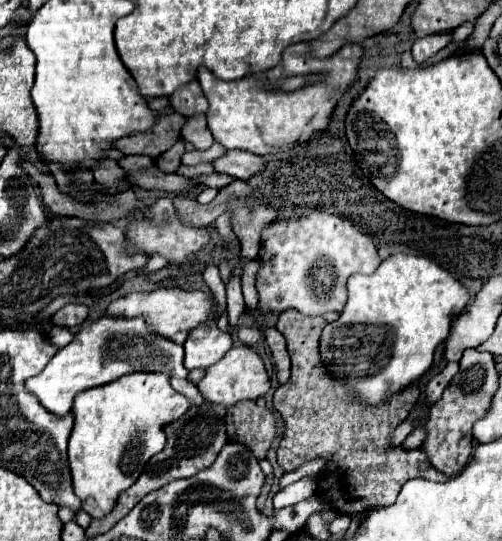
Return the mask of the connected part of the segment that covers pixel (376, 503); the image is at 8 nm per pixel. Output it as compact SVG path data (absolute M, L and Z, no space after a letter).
M287 310L287 312L279 314L277 330L285 336L287 350L291 356L291 378L287 384L279 386L273 396L273 408L281 414L281 418L285 422L283 440L277 450L279 466L285 472L293 472L293 470L301 468L303 462L309 462L315 458L327 460L323 472L317 476L315 496L327 500L327 504L335 512L347 514L347 516L369 512L373 508L391 506L395 502L401 486L411 478L429 478L435 482L447 482L447 480L455 478L457 474L445 476L443 472L435 470L431 466L431 462L427 462L427 454L423 454L421 448L405 450L403 446L391 446L391 442L389 442L393 430L407 418L409 410L419 400L421 392L419 392L417 384L411 384L411 386L403 388L401 392L393 394L391 398L385 398L385 402L381 402L379 406L367 406L367 402L355 398L355 394L351 394L351 390L347 390L343 384L335 384L333 376L323 366L323 360L319 354L319 338L321 338L323 326L335 322L337 318L339 318L337 312L329 312L329 314L317 316L317 318L307 318L307 316L299 314L297 310Z

